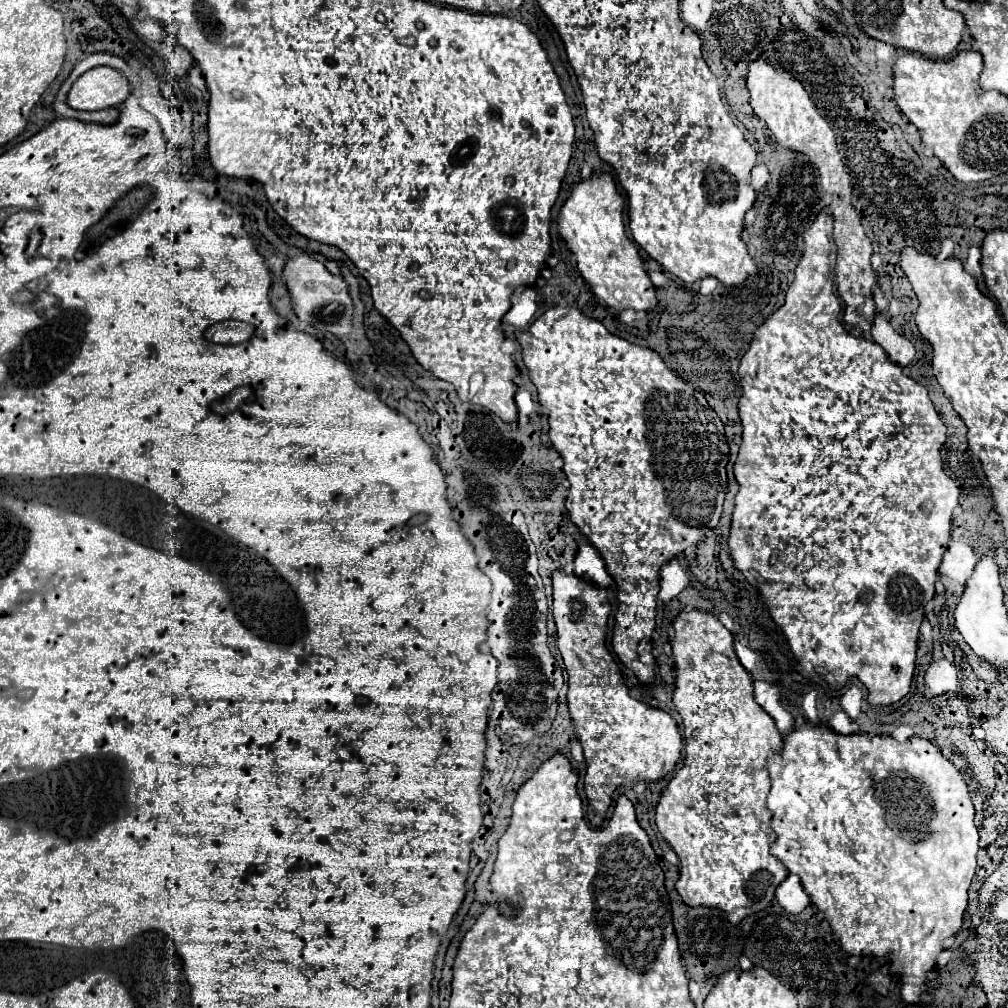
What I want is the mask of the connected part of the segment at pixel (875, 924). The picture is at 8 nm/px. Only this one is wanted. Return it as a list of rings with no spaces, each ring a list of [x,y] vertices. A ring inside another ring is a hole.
[[[804,723],[802,727],[794,727],[790,735],[784,737],[784,749],[780,755],[774,755],[768,759],[768,773],[772,781],[770,795],[766,799],[766,807],[772,813],[772,829],[776,831],[776,843],[772,843],[770,853],[784,863],[784,867],[800,877],[800,883],[804,891],[808,893],[812,905],[824,915],[824,919],[830,923],[834,935],[838,937],[842,949],[848,955],[864,955],[864,957],[874,957],[881,965],[890,965],[891,975],[896,975],[902,983],[900,987],[900,997],[904,1005],[920,1005],[924,1003],[924,995],[930,995],[928,991],[928,973],[934,971],[936,957],[944,951],[944,943],[948,937],[954,937],[964,921],[964,911],[968,905],[968,887],[974,877],[974,863],[976,855],[972,853],[962,853],[964,851],[976,851],[978,849],[978,831],[974,825],[974,805],[968,795],[968,787],[964,783],[964,777],[960,771],[942,757],[940,749],[932,745],[926,739],[912,737],[906,743],[898,743],[894,737],[882,739],[882,737],[872,737],[868,739],[866,735],[838,735],[830,731],[826,725],[810,725]],[[904,779],[914,779],[918,783],[916,789],[906,789]]]

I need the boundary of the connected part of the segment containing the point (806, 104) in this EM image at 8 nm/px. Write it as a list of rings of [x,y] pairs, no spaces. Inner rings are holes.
[[[756,59],[748,67],[748,81],[750,89],[750,107],[754,113],[768,125],[772,131],[774,143],[778,143],[784,149],[802,153],[810,159],[810,163],[818,169],[824,191],[850,191],[850,175],[838,155],[836,149],[836,137],[828,123],[820,117],[814,103],[810,101],[810,95],[804,91],[802,83],[792,79],[786,71],[774,69],[764,59]]]

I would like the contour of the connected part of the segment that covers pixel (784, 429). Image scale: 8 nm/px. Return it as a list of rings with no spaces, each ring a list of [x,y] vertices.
[[[820,215],[814,225],[810,227],[810,231],[804,235],[804,255],[796,267],[796,277],[794,277],[794,283],[790,285],[788,293],[786,293],[786,303],[782,305],[782,309],[774,311],[770,315],[770,319],[758,327],[756,335],[754,335],[754,341],[748,349],[748,353],[742,357],[740,361],[740,377],[742,377],[742,389],[744,389],[744,395],[740,397],[740,419],[742,419],[742,427],[744,427],[744,433],[742,433],[742,443],[740,443],[740,451],[738,451],[738,459],[736,459],[736,465],[734,465],[734,473],[736,473],[736,481],[740,483],[740,491],[736,495],[736,509],[734,509],[734,517],[732,517],[732,527],[730,527],[730,537],[728,537],[728,545],[730,545],[730,557],[732,557],[732,563],[736,565],[738,571],[742,571],[742,575],[746,577],[746,581],[756,587],[758,595],[760,595],[760,601],[764,603],[764,607],[768,609],[772,621],[782,629],[784,637],[788,639],[790,643],[790,649],[796,657],[796,671],[806,675],[810,671],[814,671],[816,667],[822,669],[824,673],[830,675],[832,679],[832,689],[842,689],[846,685],[848,679],[856,677],[860,679],[866,689],[870,691],[868,695],[868,705],[872,707],[888,707],[888,705],[894,705],[896,701],[900,701],[902,697],[906,697],[910,693],[910,685],[912,685],[912,675],[914,675],[914,667],[916,667],[916,649],[918,649],[918,629],[920,629],[920,623],[922,623],[922,617],[924,617],[924,607],[928,605],[930,599],[934,599],[934,583],[936,583],[936,577],[938,577],[938,567],[940,567],[940,561],[942,561],[942,555],[946,551],[946,545],[950,541],[950,523],[952,523],[952,511],[956,509],[958,505],[958,485],[944,473],[942,469],[942,457],[940,457],[940,447],[944,445],[944,439],[946,439],[946,427],[940,419],[940,415],[936,413],[930,397],[928,397],[928,391],[926,387],[918,385],[914,379],[906,377],[902,367],[892,363],[888,359],[888,355],[884,353],[884,349],[878,345],[878,343],[872,343],[872,341],[866,341],[862,337],[856,337],[854,333],[848,333],[842,325],[842,319],[840,319],[840,301],[836,299],[834,291],[832,291],[832,281],[830,281],[830,239],[828,239],[828,227],[826,227],[826,217]]]

